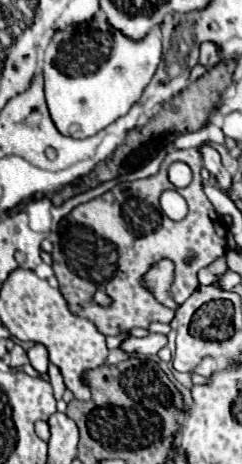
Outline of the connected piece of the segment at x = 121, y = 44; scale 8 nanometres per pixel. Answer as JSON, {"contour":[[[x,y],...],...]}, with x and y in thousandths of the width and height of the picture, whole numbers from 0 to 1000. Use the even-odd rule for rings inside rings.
{"contour":[[[409,39],[236,65],[186,108],[178,168],[211,254],[244,284],[360,297],[517,250],[583,211],[665,134],[665,69],[624,65],[583,86],[541,86]]]}

